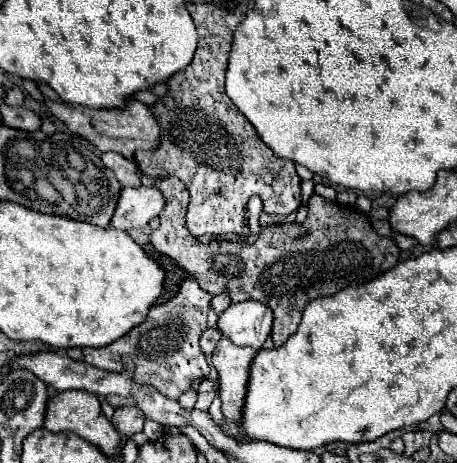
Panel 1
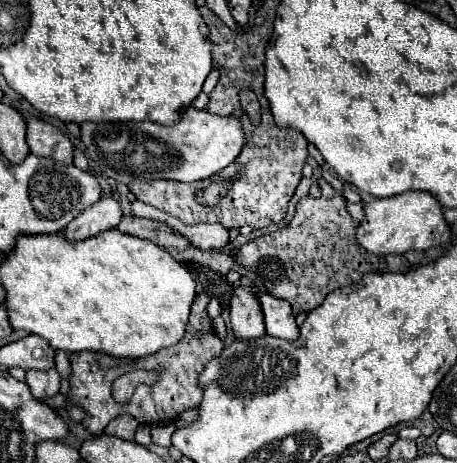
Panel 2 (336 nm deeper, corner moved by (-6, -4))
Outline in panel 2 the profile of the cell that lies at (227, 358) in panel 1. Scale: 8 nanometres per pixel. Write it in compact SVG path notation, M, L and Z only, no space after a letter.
M236 288L230 302L230 324L236 338L258 338L266 334L256 288Z

